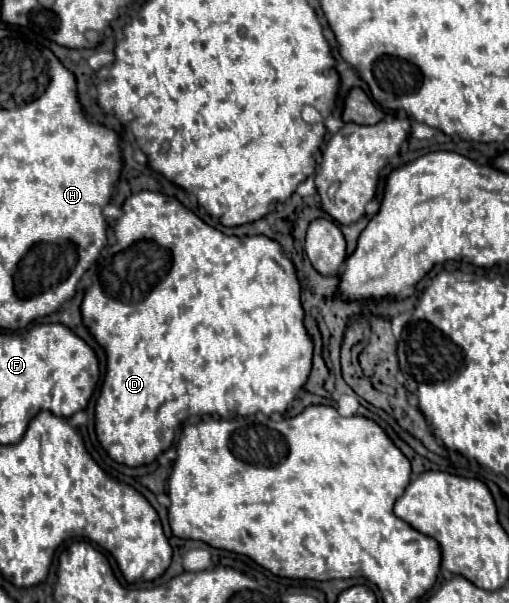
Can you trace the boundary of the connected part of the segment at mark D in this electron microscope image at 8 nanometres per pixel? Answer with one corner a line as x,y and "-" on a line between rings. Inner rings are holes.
137,192
129,196
123,204
123,216
115,224
115,236
117,244
107,246
101,252
101,258
91,266
91,286
85,292
81,314
83,322
95,336
95,340
105,348
107,352
107,374
101,386
101,396
97,400
95,408
95,432
101,442
101,446
107,450
107,454
123,462
127,466
141,466
151,464
161,452
165,452
175,438
175,428
181,426
181,422
187,416
203,416
203,414
217,414
221,418
233,418
233,416
249,416
255,412
263,414
285,414
297,392
303,388
303,384
309,378
311,366
313,366
313,340
309,332
305,330
305,310
301,306
301,284
297,280
295,266
291,258
285,256
283,248
277,240
271,240
267,236
227,236
221,230
205,224
197,214
193,214
189,208
185,208
177,198
161,194
161,192

